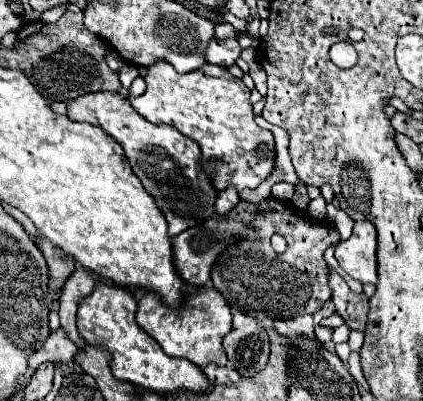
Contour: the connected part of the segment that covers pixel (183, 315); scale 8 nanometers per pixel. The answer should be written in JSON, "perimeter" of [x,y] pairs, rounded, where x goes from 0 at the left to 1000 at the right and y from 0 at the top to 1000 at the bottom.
{"perimeter":[[[475,718],[466,733],[452,733],[437,748],[437,763],[423,773],[385,763],[366,733],[343,733],[324,758],[324,803],[376,853],[376,863],[400,888],[442,893],[470,918],[485,918],[499,903],[513,913],[537,908],[522,848],[546,823],[551,783],[532,743],[508,718]]]}

